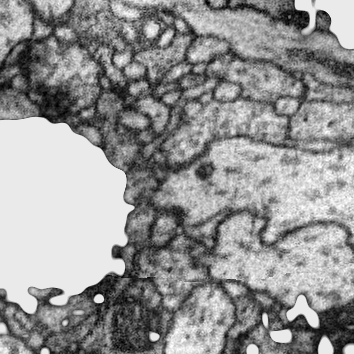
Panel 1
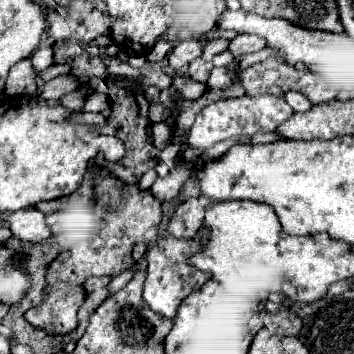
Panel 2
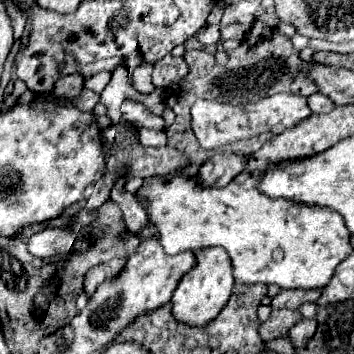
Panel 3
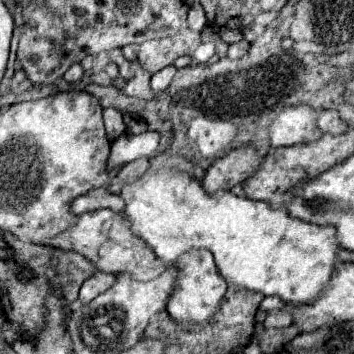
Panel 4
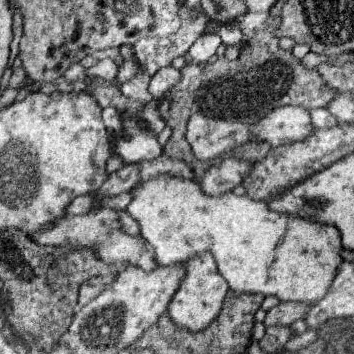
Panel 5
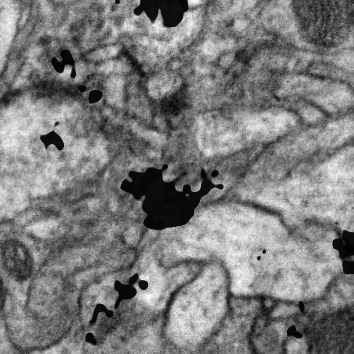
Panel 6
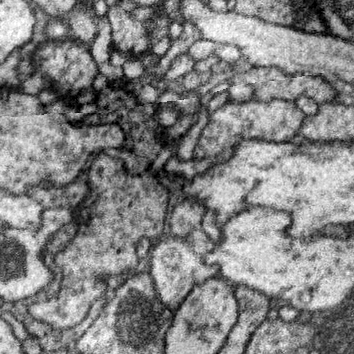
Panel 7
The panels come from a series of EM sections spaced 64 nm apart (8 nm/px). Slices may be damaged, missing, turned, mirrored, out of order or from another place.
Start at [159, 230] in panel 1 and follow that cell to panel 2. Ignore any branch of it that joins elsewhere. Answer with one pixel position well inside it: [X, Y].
[184, 225]

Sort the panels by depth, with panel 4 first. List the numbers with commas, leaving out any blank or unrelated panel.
4, 5, 3, 6, 2, 7, 1

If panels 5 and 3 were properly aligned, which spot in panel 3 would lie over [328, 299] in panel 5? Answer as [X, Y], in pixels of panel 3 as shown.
[332, 286]

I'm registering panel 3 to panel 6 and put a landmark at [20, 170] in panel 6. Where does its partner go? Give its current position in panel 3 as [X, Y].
[16, 183]

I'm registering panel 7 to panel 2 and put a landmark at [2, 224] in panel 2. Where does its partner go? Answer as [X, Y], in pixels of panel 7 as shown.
[6, 216]

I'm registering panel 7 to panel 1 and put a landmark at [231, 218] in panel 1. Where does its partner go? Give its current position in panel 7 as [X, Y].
[248, 217]

